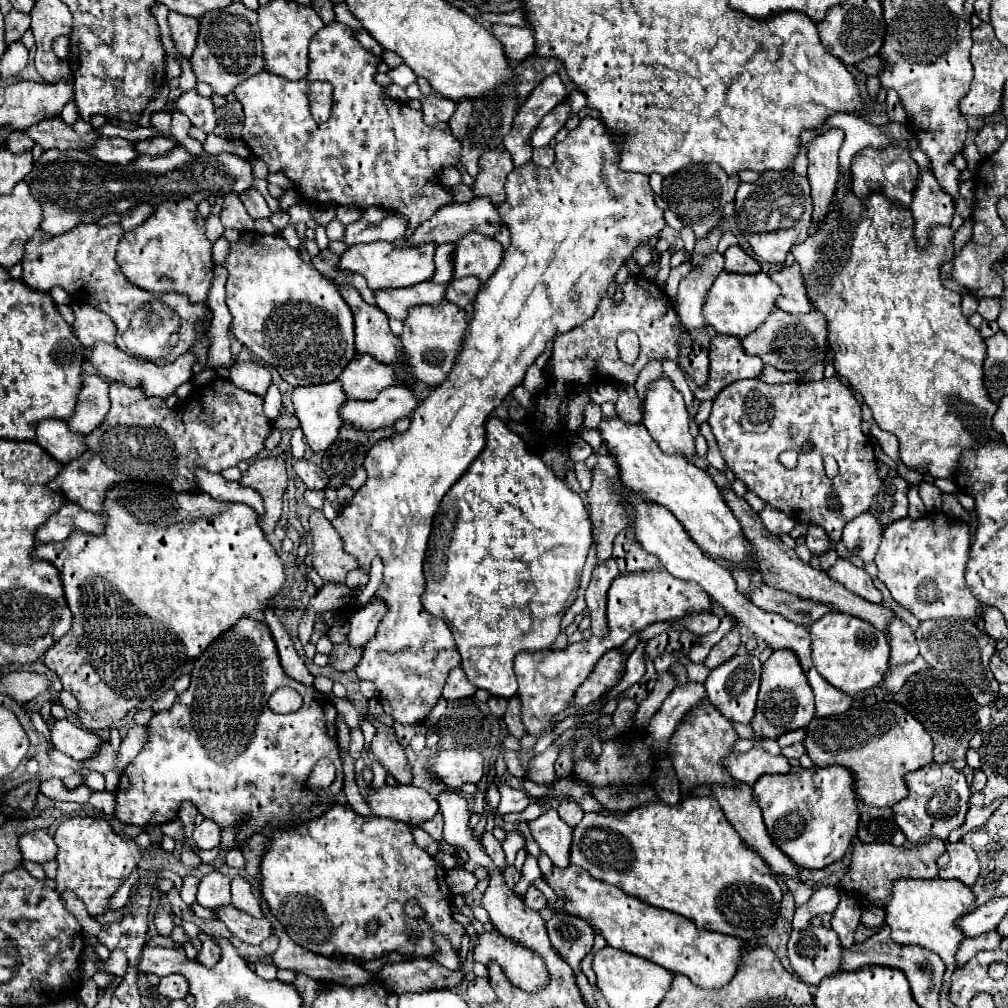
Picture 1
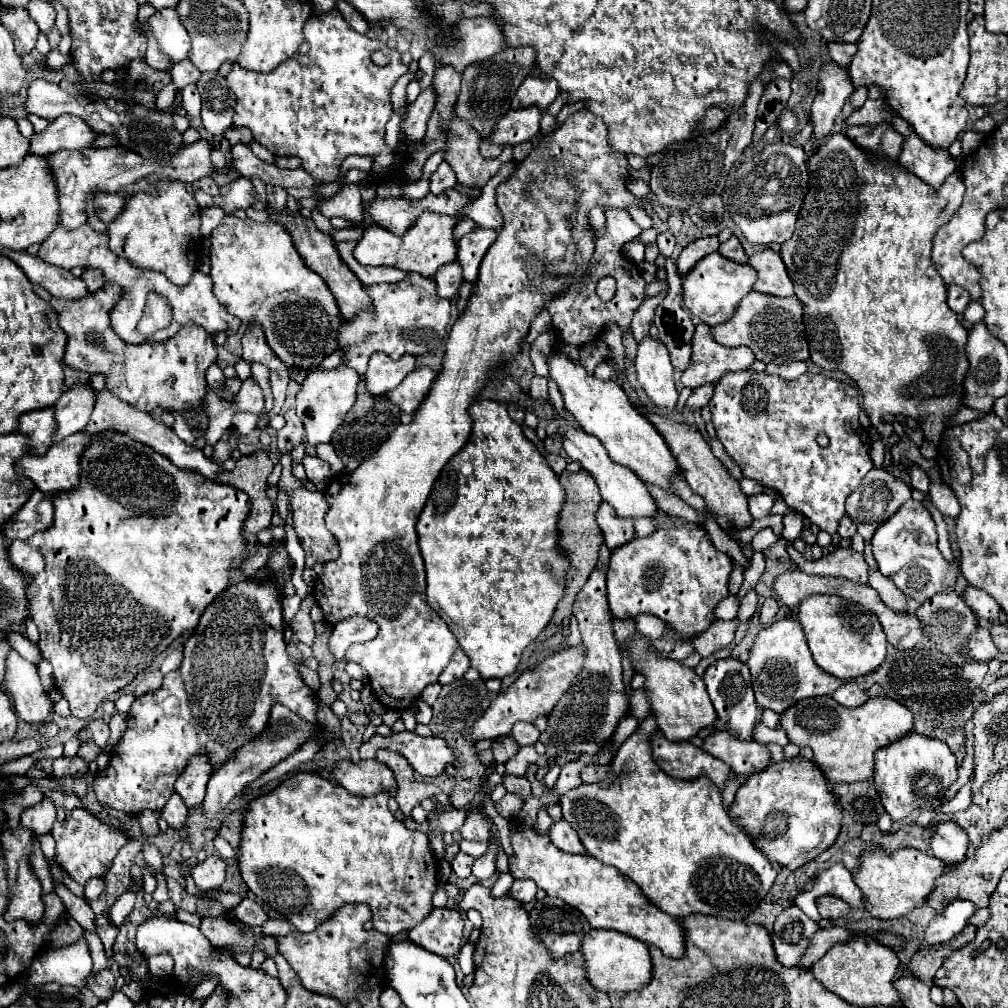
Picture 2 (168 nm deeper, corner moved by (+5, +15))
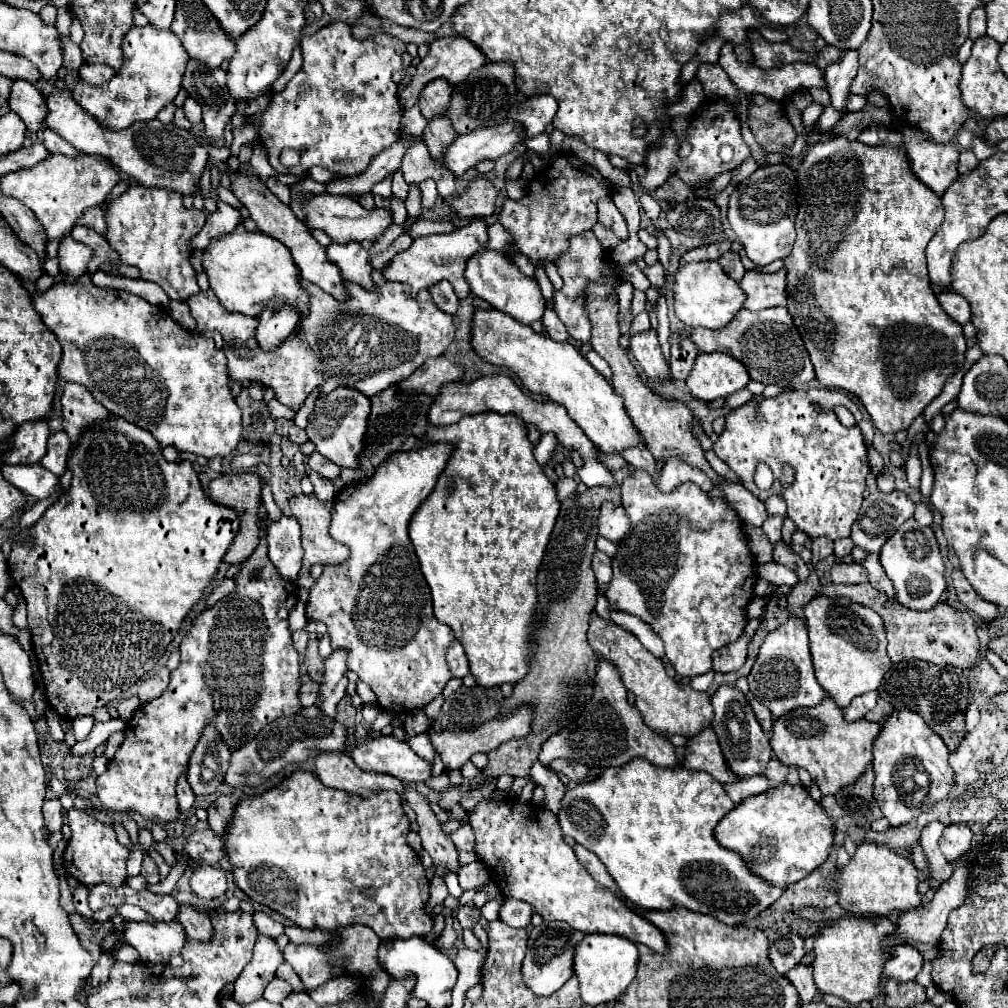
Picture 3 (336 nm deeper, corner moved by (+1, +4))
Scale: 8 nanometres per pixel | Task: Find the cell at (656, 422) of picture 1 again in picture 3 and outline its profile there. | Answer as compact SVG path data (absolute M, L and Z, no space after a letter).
M654 329L632 335L630 337L630 351L650 379L666 381L670 377L670 367L666 365L666 361L662 357L658 335Z

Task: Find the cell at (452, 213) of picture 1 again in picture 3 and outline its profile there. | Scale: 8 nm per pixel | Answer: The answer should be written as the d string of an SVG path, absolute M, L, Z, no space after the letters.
M300 195L300 207L304 211L304 221L312 229L322 229L332 241L348 243L348 241L376 241L386 227L390 227L390 211L386 209L364 209L360 203L352 201L346 195Z

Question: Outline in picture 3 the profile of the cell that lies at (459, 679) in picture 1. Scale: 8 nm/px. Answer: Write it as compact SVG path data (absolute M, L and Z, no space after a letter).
M452 641L450 649L448 649L448 653L446 653L446 661L448 661L448 667L450 667L452 677L462 679L462 677L466 677L466 675L470 673L470 669L468 669L468 659L466 659L466 655L464 655L464 649L462 649L460 641Z

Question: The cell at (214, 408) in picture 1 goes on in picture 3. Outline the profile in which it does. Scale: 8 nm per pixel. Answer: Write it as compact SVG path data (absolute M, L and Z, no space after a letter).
M40 463L28 465L4 465L2 475L8 483L12 483L22 493L28 493L36 499L46 499L60 489L58 477L44 469Z

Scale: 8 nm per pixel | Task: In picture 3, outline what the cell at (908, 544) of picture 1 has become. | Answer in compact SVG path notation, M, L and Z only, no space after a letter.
M908 519L882 547L880 563L890 577L896 601L908 609L930 609L934 607L946 591L944 579L944 563L940 557L940 549L930 527L918 525L914 519Z

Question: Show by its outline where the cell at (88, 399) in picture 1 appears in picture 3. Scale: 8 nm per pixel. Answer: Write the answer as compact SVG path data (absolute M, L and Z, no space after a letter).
M64 431L54 433L48 439L48 453L42 457L42 465L52 471L54 475L62 477L66 471L66 461L68 461L68 451L70 451L70 439Z

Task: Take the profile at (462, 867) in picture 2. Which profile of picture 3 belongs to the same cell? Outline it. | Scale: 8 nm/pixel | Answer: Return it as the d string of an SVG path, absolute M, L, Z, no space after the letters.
M474 861L470 865L460 867L458 881L460 881L460 887L464 891L468 891L468 889L480 889L480 887L484 887L484 885L490 883L490 873L488 873L486 865L482 865L482 861Z

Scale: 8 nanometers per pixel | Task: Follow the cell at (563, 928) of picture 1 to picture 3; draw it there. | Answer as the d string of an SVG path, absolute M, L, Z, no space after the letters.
M554 921L554 923L542 923L532 929L528 937L528 949L522 963L522 977L526 987L538 995L538 997L550 997L554 991L558 991L570 977L572 977L572 957L574 947L582 941L584 933L572 929L568 923Z

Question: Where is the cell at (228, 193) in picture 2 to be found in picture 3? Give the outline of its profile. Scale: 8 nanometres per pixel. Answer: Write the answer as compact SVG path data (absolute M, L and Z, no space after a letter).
M220 201L218 203L218 211L208 217L206 225L202 227L202 231L194 237L192 247L194 249L204 249L214 237L220 237L224 233L234 231L234 227L238 223L240 223L240 213L234 207L230 207L230 205L226 205L226 203Z

